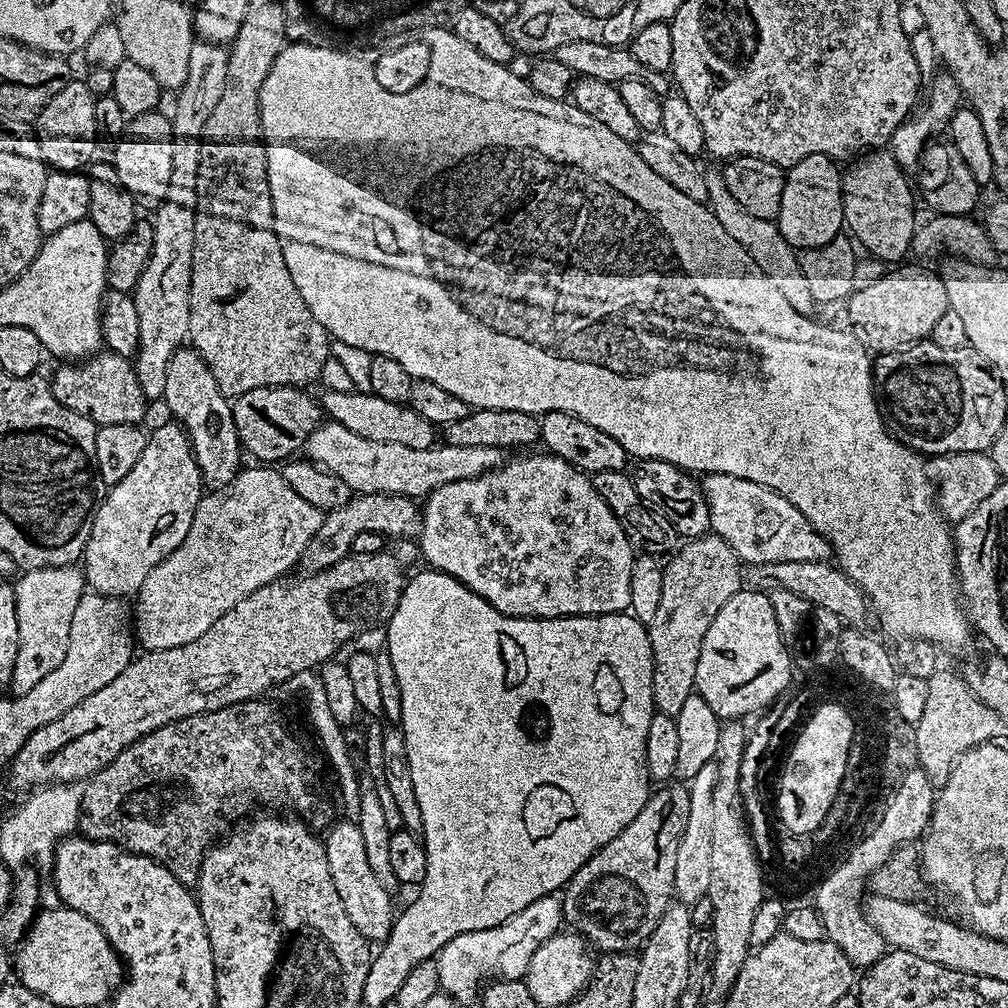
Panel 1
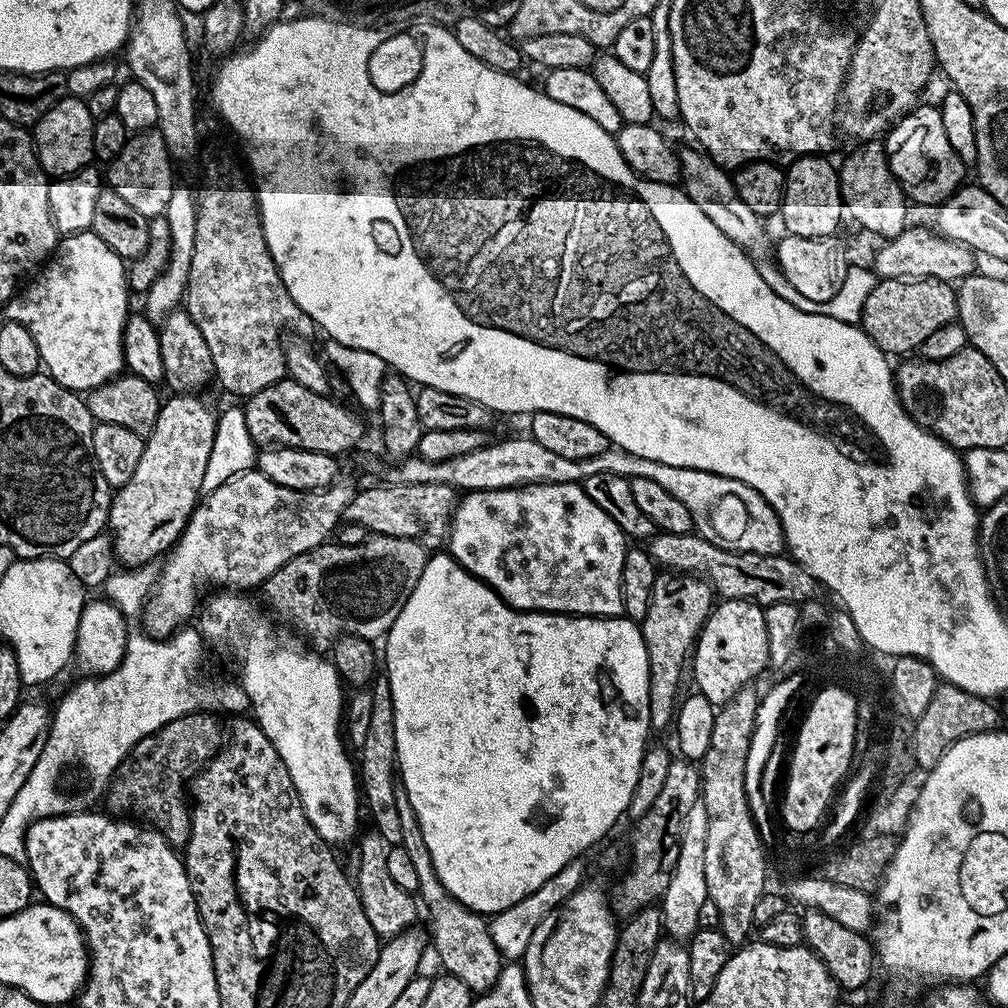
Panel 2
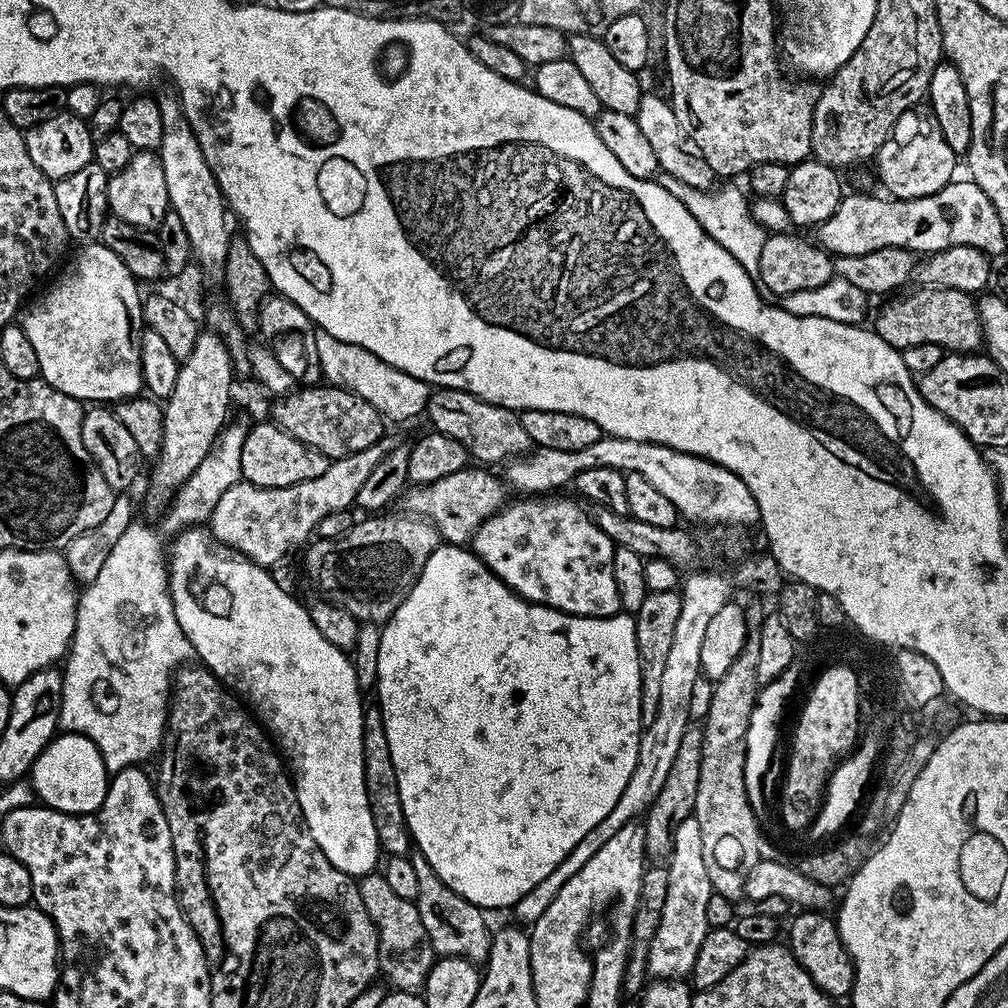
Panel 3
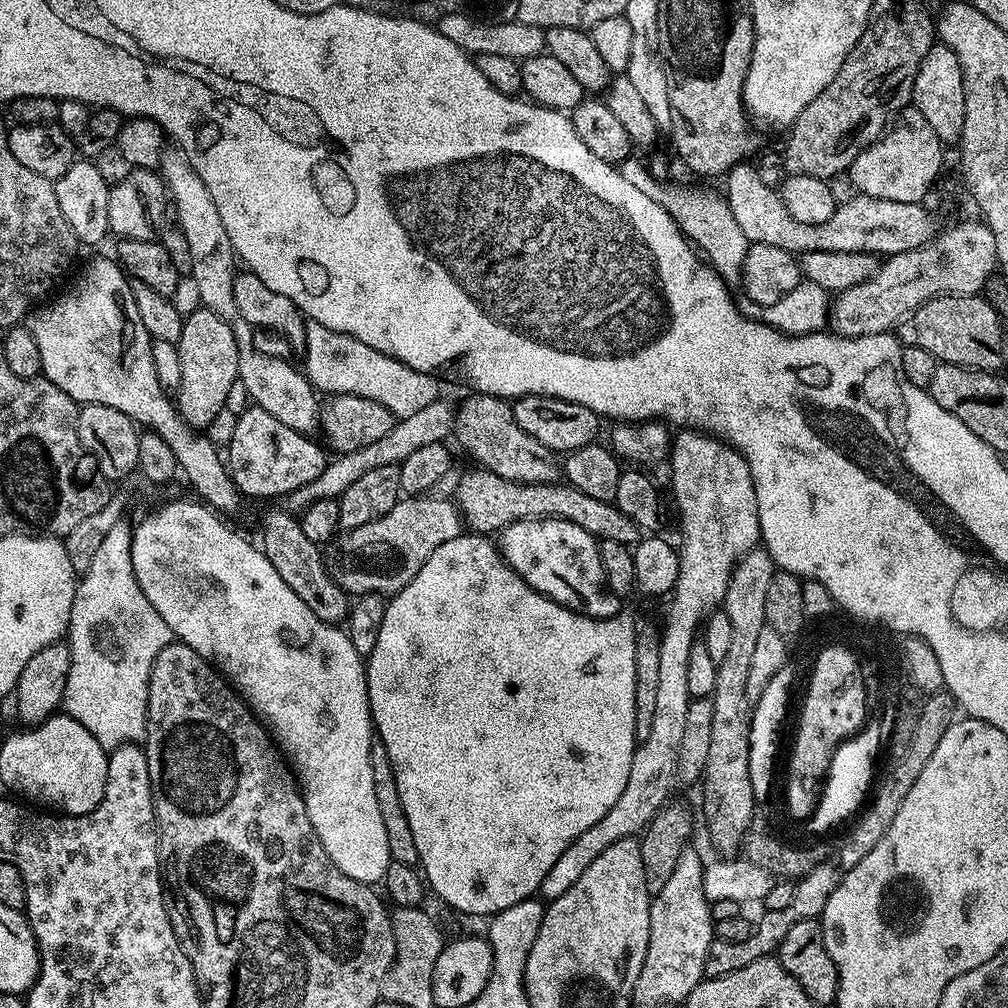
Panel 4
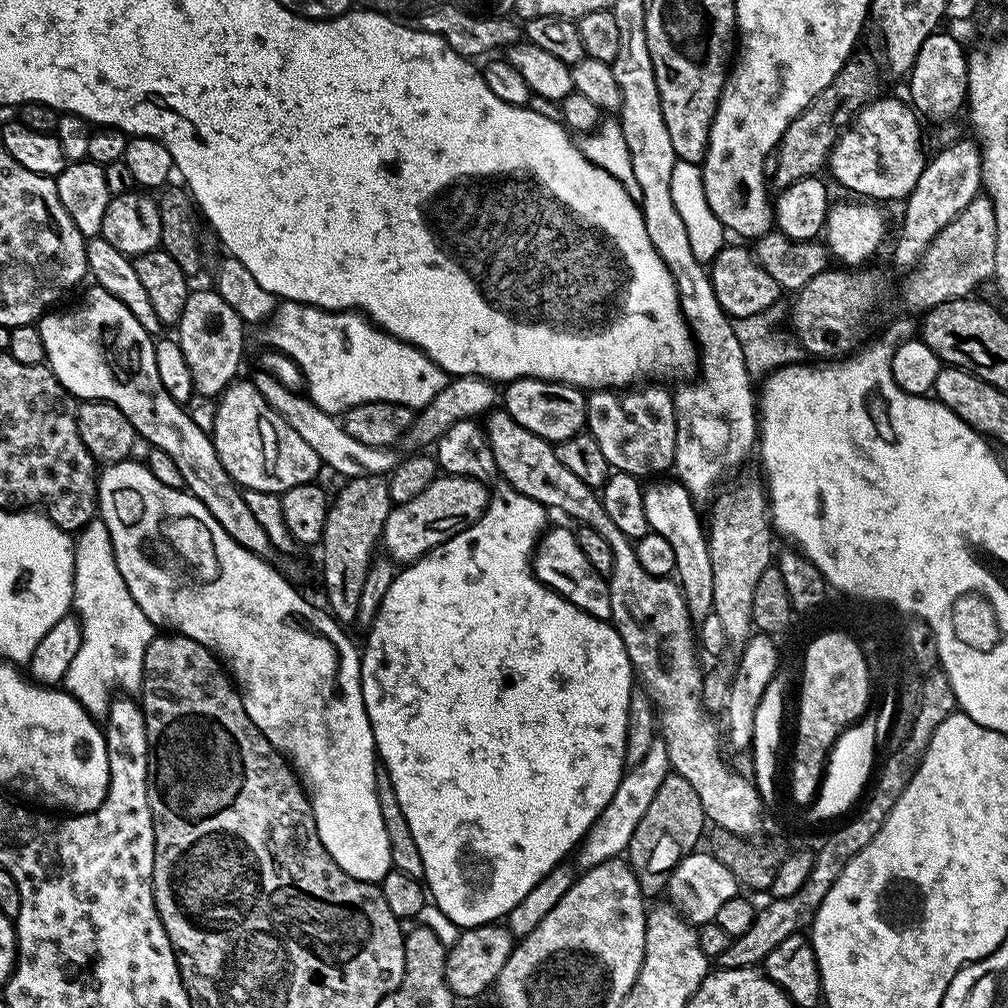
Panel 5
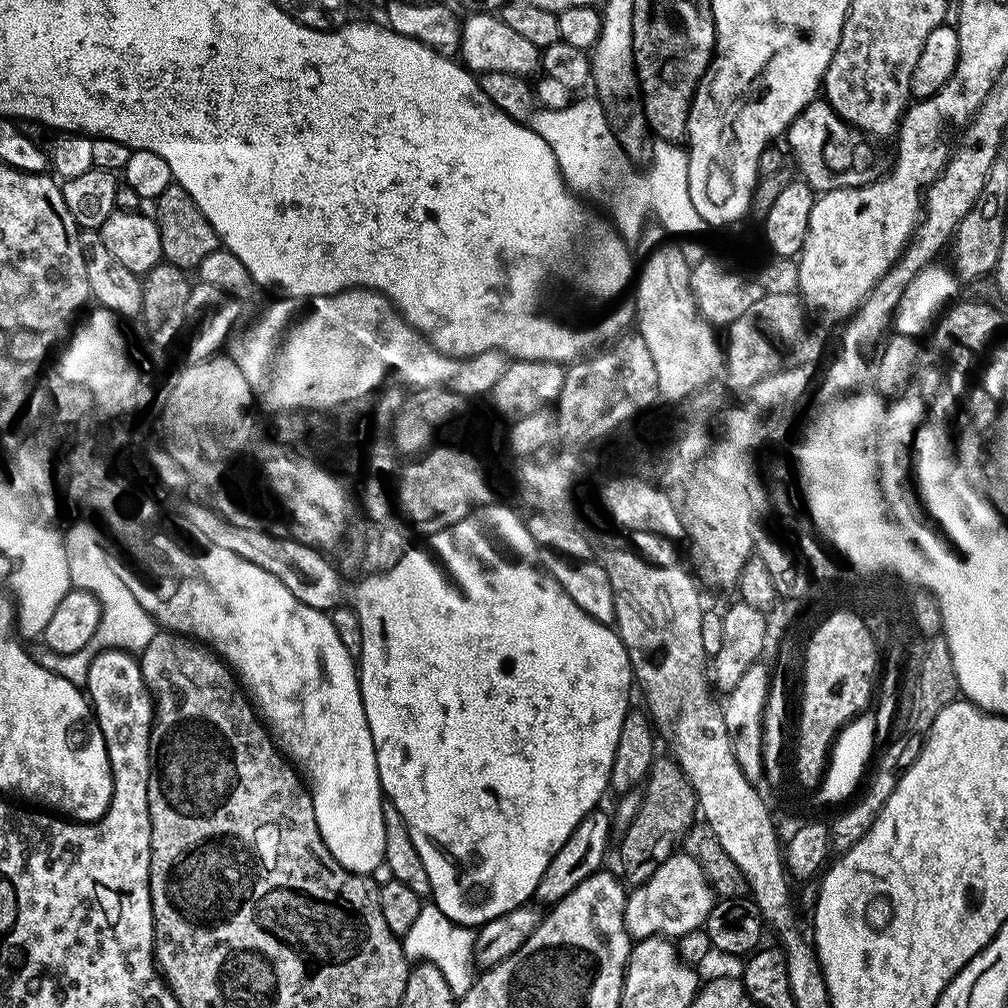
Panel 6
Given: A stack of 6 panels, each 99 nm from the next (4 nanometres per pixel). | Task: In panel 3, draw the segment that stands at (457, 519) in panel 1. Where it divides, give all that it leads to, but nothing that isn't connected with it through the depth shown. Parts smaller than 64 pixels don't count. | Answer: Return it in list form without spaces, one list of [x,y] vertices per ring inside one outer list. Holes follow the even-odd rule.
[[[516,498],[511,502],[505,503],[500,511],[493,514],[487,522],[476,531],[475,536],[470,541],[471,551],[475,552],[480,559],[506,587],[512,589],[517,596],[524,600],[531,600],[533,604],[547,604],[549,608],[558,608],[561,612],[569,612],[571,616],[614,616],[621,611],[620,608],[620,588],[616,585],[616,552],[617,545],[600,527],[597,526],[595,519],[588,516],[572,500],[552,500],[556,498]]]

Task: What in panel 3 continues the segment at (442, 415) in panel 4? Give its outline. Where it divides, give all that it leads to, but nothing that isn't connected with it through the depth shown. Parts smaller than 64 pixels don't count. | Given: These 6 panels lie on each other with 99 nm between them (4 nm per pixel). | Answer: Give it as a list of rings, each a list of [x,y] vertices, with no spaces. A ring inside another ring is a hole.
[[[385,438],[374,446],[366,446],[366,450],[358,450],[358,454],[331,461],[326,471],[318,478],[310,478],[310,482],[281,488],[263,488],[247,482],[230,486],[230,490],[218,498],[218,506],[212,511],[211,535],[223,547],[247,556],[262,568],[271,569],[272,564],[278,563],[291,548],[307,545],[327,515],[349,511],[355,505],[358,490],[393,445],[391,439]]]

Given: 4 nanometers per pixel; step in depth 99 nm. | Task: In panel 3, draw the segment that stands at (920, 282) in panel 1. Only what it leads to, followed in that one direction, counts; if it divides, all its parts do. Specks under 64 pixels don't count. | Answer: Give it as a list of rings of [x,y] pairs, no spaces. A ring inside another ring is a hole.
[[[920,286],[917,289],[917,292],[892,298],[897,300],[890,301],[877,314],[874,330],[882,342],[901,350],[921,346],[922,343],[934,343],[948,354],[972,354],[983,345],[980,310],[977,301],[969,293],[931,286]]]

